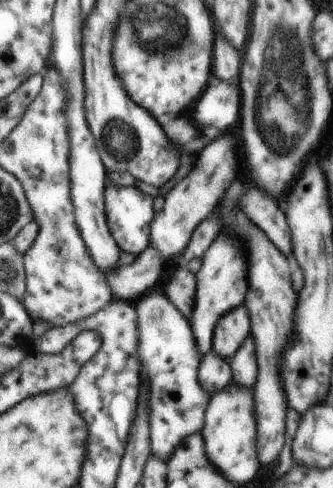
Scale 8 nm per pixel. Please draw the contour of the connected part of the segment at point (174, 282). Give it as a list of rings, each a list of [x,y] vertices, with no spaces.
[[[178,268],[174,274],[172,274],[172,278],[170,278],[170,282],[166,284],[166,288],[162,286],[162,282],[160,282],[160,287],[163,292],[166,292],[166,296],[170,298],[170,302],[188,318],[188,314],[192,314],[192,302],[196,300],[196,296],[194,296],[194,290],[196,290],[196,278],[194,278],[194,274],[192,272],[188,272],[186,268]]]

